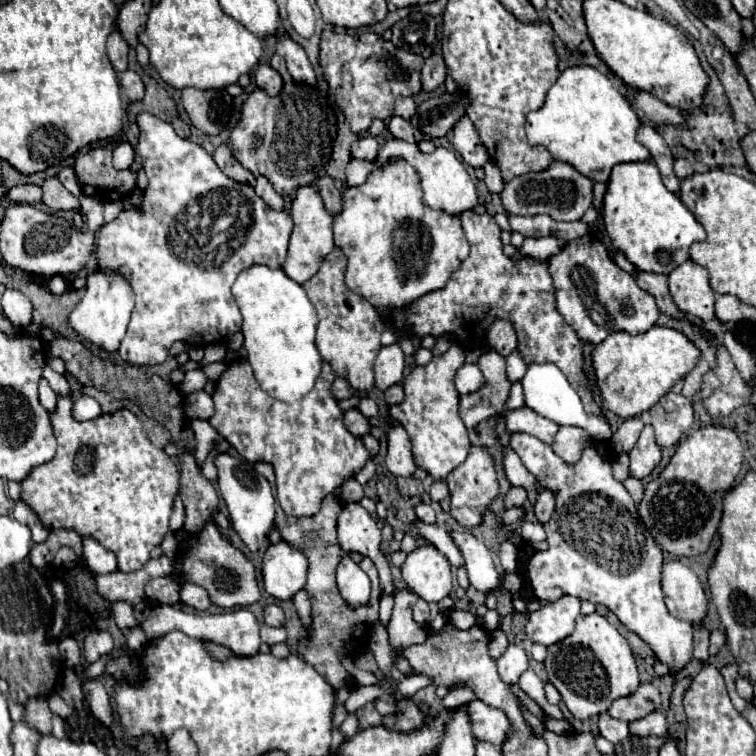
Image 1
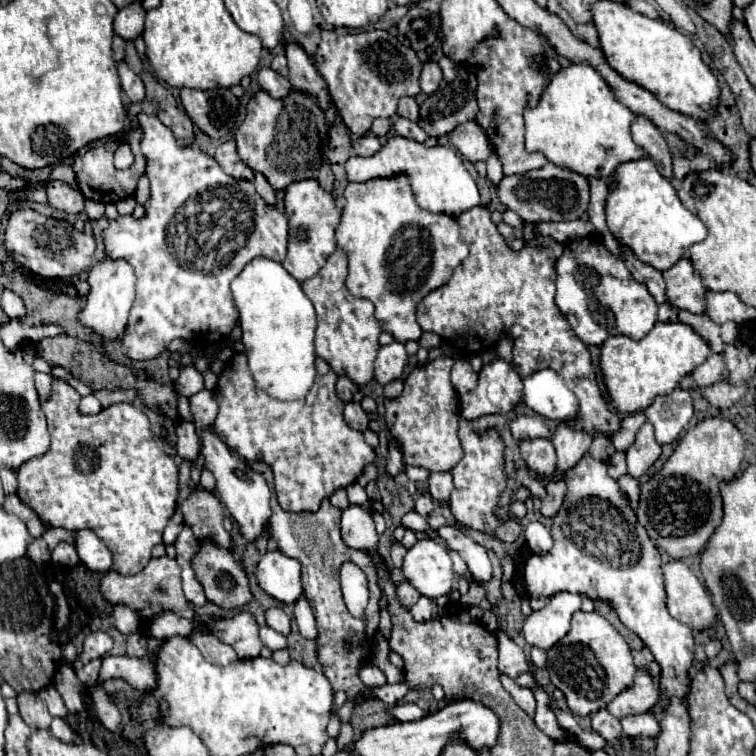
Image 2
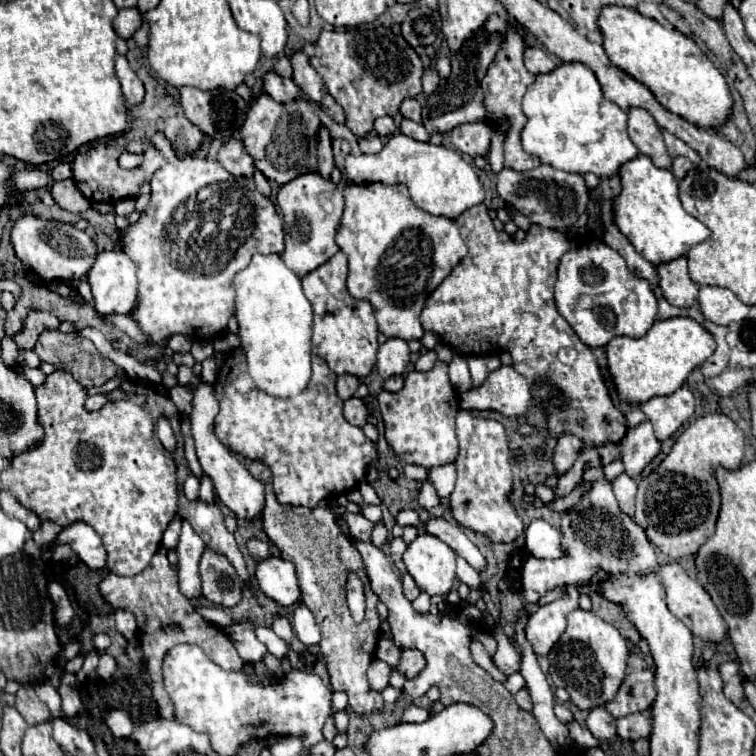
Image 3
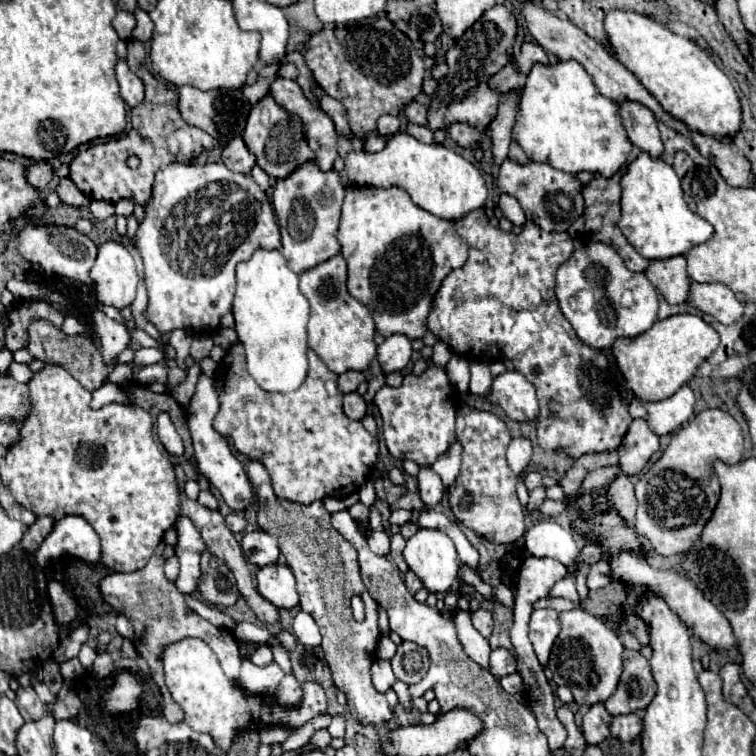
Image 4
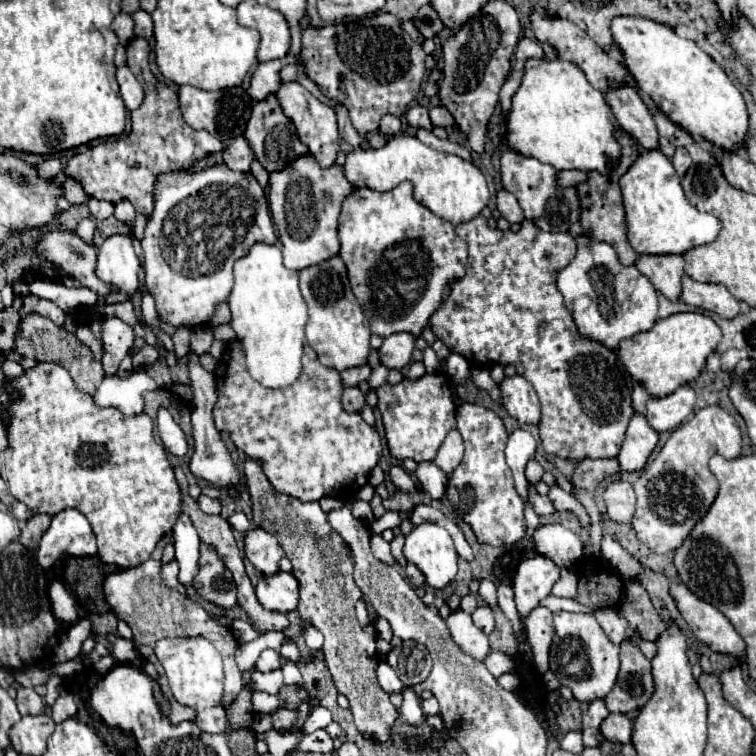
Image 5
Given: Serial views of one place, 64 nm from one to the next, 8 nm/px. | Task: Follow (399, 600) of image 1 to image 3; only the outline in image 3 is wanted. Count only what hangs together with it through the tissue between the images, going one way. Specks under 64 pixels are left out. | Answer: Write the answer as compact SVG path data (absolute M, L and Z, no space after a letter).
M410 574L402 576L402 584L404 584L404 594L408 596L408 600L414 600L420 594L420 588L416 586L416 582L414 582L414 578Z

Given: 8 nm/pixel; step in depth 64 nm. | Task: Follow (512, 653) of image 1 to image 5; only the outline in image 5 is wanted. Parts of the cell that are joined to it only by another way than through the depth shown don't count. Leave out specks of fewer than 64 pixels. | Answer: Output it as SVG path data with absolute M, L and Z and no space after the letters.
M492 652L486 660L484 660L484 664L486 664L486 668L490 670L490 674L492 676L502 676L502 674L506 674L506 672L512 672L514 670L514 662L512 662L512 658L508 656L508 654L504 654L504 652Z

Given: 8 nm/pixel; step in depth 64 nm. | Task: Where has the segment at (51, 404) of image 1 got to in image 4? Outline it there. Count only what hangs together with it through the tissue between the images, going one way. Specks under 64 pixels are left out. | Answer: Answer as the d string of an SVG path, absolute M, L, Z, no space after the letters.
M12 362L8 366L8 374L18 380L18 382L28 382L32 378L32 370L26 366L26 364L18 364L18 362Z

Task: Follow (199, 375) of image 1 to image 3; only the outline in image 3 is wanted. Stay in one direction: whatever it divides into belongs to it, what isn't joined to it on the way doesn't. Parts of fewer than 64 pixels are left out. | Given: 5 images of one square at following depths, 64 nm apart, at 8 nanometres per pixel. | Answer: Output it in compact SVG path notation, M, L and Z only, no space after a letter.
M180 364L180 366L178 366L178 382L180 382L180 384L192 384L192 386L196 388L196 386L200 384L200 378L196 378L188 366Z

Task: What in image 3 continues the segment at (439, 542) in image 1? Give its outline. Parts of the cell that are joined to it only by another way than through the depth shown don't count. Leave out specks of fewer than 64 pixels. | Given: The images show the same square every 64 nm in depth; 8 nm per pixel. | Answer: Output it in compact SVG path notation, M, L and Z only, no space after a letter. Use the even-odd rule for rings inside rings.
M412 509L400 510L396 516L396 524L400 526L416 526L420 522L418 513ZM458 558L456 560L456 564L458 564L458 578L464 582L464 584L468 584L470 588L474 588L474 590L480 590L482 588L482 580L480 580L480 574L466 562L466 560L462 560L462 558Z

